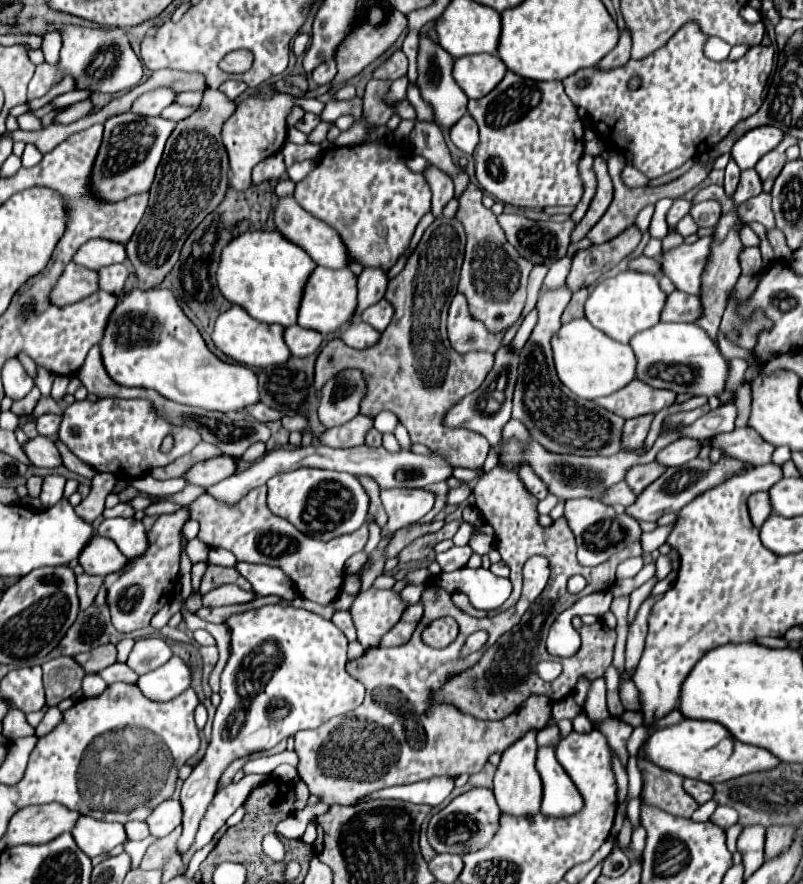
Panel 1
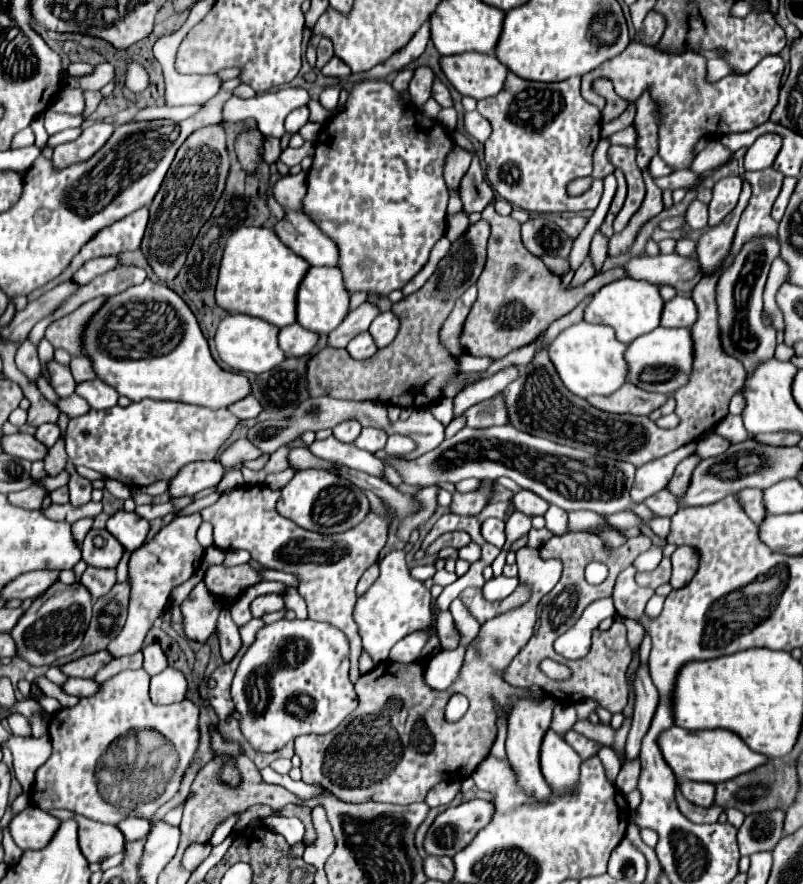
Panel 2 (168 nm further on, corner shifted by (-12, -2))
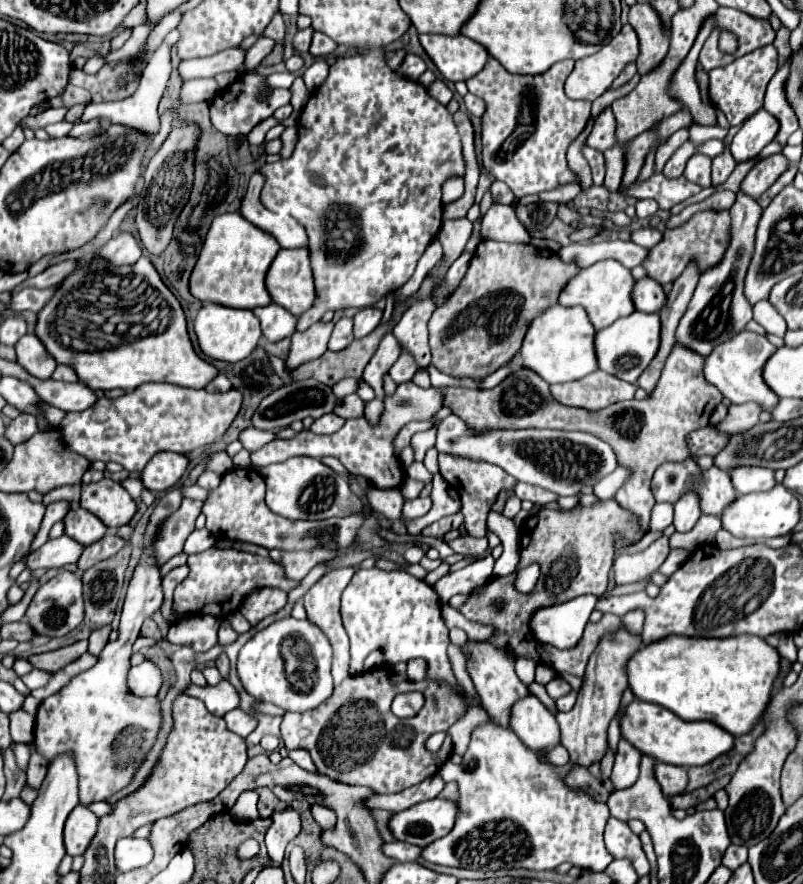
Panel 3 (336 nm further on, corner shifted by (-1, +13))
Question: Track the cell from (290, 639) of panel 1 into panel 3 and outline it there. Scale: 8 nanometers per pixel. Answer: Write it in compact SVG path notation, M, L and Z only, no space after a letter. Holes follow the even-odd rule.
M283 617L279 621L273 621L265 629L257 631L239 651L237 657L237 675L243 683L243 689L253 695L257 701L273 701L273 705L285 709L285 711L295 711L295 713L305 713L311 709L317 709L323 701L327 701L333 693L333 677L331 677L331 643L327 635L309 619L295 619L295 617ZM285 641L303 643L309 651L307 659L311 657L309 663L313 663L313 677L297 677L291 681L287 677L285 669L285 655L281 653L281 645Z

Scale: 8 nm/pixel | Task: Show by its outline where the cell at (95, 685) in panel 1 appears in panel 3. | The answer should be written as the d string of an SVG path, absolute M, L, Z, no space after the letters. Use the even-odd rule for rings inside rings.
M33 669L31 673L23 675L21 681L33 691L33 689L39 689L39 687L45 687L47 681L51 679L51 673L45 673L45 671L39 671L39 669Z

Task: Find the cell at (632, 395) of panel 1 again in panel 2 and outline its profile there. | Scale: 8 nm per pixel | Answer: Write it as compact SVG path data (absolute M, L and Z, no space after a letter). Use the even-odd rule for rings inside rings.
M624 384L618 388L618 392L610 396L588 396L588 404L592 404L598 410L612 412L612 414L636 414L636 416L648 416L652 410L662 406L666 402L664 394L644 392L634 384Z

